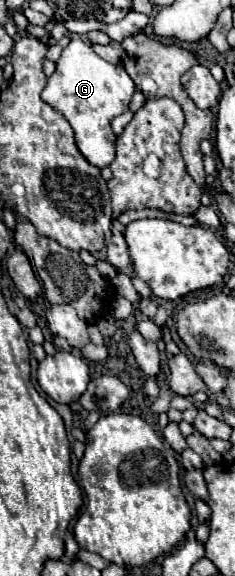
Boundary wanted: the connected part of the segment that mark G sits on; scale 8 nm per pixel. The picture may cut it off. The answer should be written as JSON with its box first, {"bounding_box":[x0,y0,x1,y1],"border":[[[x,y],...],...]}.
{"bounding_box":[41,36,135,168],"border":[[[79,36],[71,38],[55,66],[57,68],[49,78],[41,98],[69,120],[75,132],[77,148],[87,158],[87,162],[97,168],[109,166],[115,158],[115,134],[111,130],[111,120],[129,108],[129,100],[135,92],[133,80],[123,66],[99,58],[93,52],[93,46]]]}

